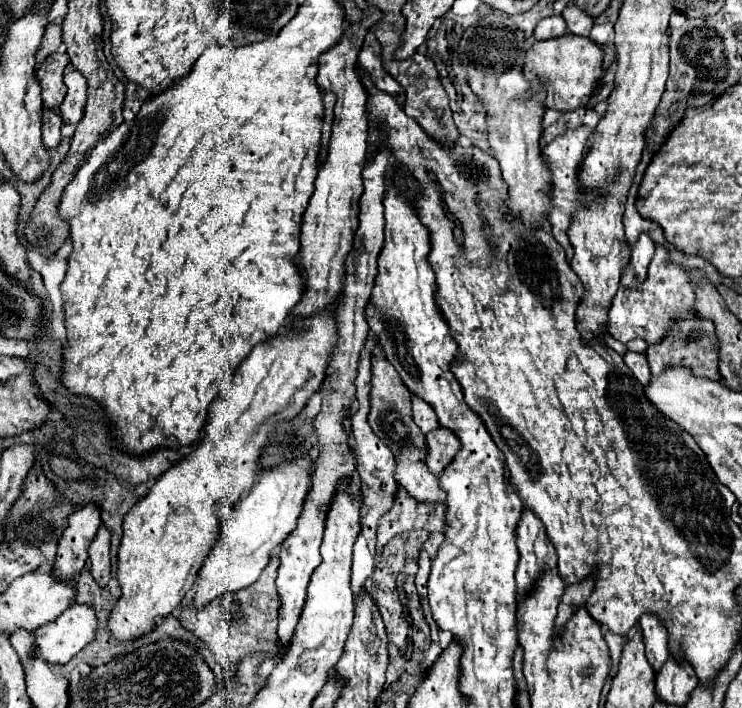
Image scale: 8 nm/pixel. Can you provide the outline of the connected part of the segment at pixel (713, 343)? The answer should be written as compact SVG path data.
M698 314L696 318L684 318L684 322L678 322L676 326L672 326L672 334L668 334L668 338L660 342L660 346L650 346L646 352L646 358L652 374L662 374L672 366L686 366L696 376L722 380L718 372L718 340L714 334L714 326L710 320L700 318Z

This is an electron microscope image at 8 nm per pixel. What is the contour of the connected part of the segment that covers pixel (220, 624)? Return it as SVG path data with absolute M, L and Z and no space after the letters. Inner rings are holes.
M272 556L268 566L262 570L260 578L252 586L248 586L246 592L224 594L208 602L208 606L204 606L202 610L194 606L192 594L186 594L184 598L184 610L180 612L178 620L212 650L218 664L224 668L226 678L236 672L240 658L244 658L250 652L266 652L268 656L276 654L276 610L280 606L274 586L276 570L278 556Z

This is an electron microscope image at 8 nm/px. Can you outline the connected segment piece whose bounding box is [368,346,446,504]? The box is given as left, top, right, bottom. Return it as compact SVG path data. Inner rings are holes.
M380 346L374 350L374 382L372 382L372 394L370 394L368 422L370 422L372 430L376 432L376 436L392 450L392 454L398 462L396 480L400 482L400 486L408 494L412 494L412 498L416 498L420 502L444 504L446 492L440 488L438 478L430 472L428 464L426 464L426 454L428 454L426 436L412 420L412 392L406 390L404 382L400 380L394 366L390 366L390 362L386 360Z

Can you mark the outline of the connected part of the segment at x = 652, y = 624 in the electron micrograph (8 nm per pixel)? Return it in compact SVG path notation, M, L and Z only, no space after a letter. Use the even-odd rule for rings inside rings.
M646 612L640 616L640 628L644 634L646 644L646 658L652 664L654 670L660 670L664 660L668 658L668 628L660 618L656 618L654 612Z

